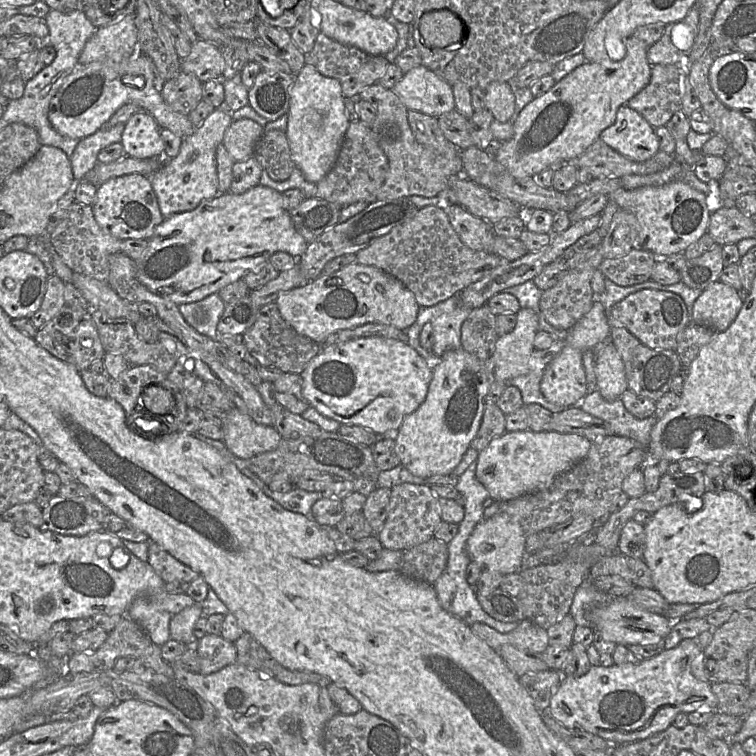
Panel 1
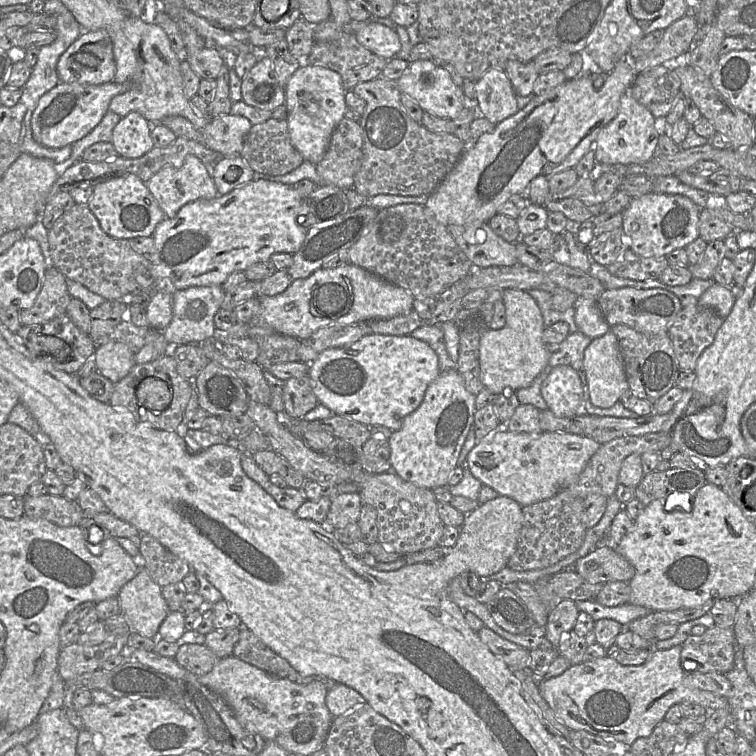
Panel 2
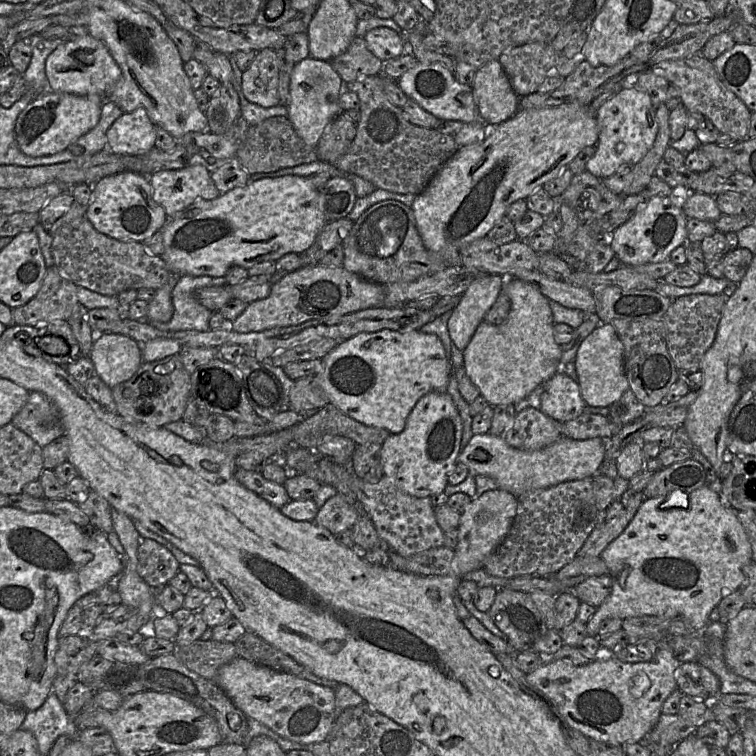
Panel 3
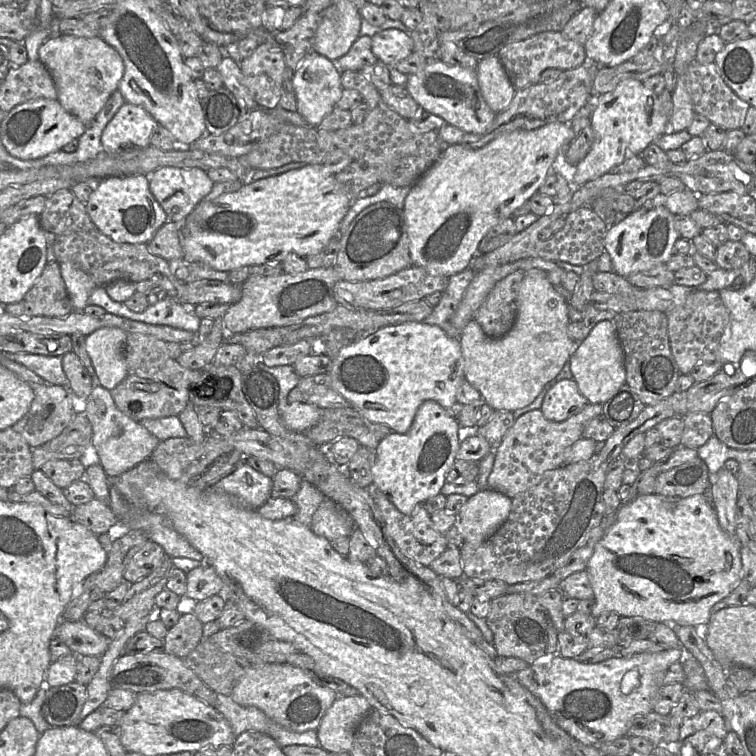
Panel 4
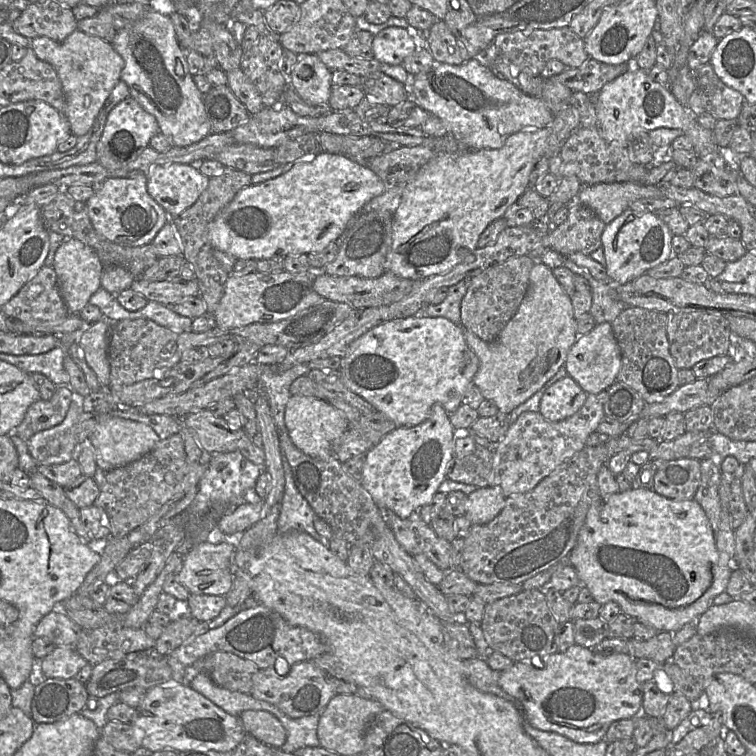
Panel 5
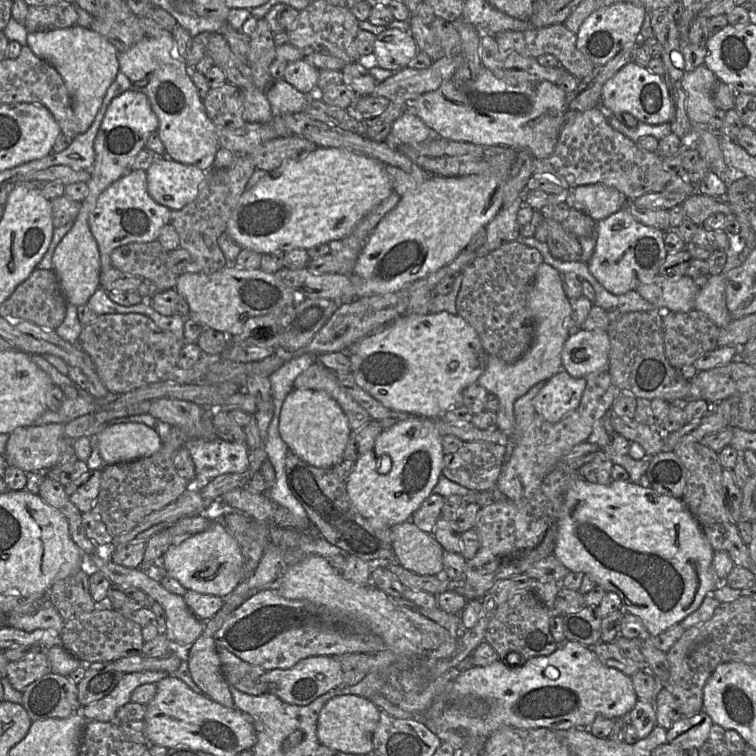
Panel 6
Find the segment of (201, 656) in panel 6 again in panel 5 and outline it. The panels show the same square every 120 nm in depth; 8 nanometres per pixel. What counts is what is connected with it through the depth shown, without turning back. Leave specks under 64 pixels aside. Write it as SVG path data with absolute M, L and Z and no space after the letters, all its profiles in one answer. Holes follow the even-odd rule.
M246 710L239 716L246 734L272 747L280 748L286 740L281 722L264 710Z

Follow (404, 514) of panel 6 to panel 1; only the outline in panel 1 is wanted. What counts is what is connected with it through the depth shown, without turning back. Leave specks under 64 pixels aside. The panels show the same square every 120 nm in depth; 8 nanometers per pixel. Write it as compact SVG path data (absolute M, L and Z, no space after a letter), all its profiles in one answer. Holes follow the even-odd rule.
M462 348L447 351L433 368L425 401L404 418L394 439L400 465L424 480L452 474L479 430L490 385L486 366L475 355Z

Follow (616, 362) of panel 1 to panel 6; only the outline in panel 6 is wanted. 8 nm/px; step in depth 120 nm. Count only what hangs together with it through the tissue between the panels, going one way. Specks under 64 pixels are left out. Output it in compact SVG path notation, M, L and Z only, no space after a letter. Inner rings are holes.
M578 329L566 340L562 353L562 368L575 378L590 373L609 371L610 341L604 330Z

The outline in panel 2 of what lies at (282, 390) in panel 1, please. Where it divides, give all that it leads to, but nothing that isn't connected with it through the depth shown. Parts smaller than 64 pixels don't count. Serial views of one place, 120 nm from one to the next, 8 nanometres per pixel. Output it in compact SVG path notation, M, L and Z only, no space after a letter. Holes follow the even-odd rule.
M308 376L285 381L283 401L286 415L296 419L302 419L319 404Z

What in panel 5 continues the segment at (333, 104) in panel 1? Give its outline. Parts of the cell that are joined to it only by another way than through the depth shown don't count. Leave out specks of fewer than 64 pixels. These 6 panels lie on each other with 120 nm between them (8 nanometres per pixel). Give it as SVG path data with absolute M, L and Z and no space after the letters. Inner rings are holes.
M317 54L299 56L287 84L291 85L308 104L313 106L327 104L332 90L332 70L318 58Z

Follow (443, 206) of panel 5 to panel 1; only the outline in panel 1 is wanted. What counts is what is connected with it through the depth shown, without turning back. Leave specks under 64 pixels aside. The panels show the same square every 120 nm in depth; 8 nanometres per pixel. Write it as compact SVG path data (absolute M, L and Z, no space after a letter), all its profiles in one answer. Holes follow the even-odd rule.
M632 36L623 39L623 42L625 56L621 60L609 58L596 63L584 62L549 91L535 97L519 114L514 114L509 120L513 122L513 136L505 142L496 143L493 153L496 161L516 178L532 177L546 168L566 164L591 146L604 129L614 124L618 109L627 104L650 81L652 66L647 59L649 46Z

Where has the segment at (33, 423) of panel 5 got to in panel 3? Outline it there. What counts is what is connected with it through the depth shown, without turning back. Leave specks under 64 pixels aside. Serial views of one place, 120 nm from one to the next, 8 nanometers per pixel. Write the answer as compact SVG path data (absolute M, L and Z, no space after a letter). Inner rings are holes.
M32 391L11 424L30 436L41 448L62 434L64 428L54 403L43 393Z

